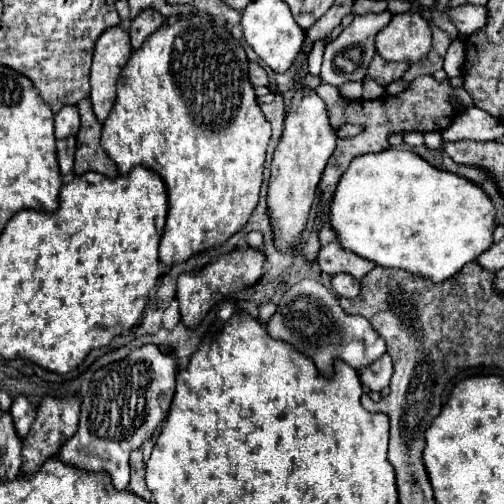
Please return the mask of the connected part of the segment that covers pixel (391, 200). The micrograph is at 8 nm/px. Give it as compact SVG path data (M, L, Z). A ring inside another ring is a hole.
M384 150L378 154L362 154L354 158L342 174L332 200L330 224L338 234L338 242L346 250L368 258L386 268L402 268L422 274L432 282L444 282L464 264L474 262L492 244L496 226L496 210L484 190L452 172L438 170L410 150Z

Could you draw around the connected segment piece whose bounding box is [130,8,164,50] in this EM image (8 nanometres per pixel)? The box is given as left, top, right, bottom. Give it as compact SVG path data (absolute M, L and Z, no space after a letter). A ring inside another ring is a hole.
M152 8L144 10L144 12L142 12L136 20L132 20L132 24L130 24L132 48L134 48L134 50L140 48L142 42L144 42L150 34L154 34L162 24L164 24L164 18L160 16L160 12L156 12L156 10L152 10Z

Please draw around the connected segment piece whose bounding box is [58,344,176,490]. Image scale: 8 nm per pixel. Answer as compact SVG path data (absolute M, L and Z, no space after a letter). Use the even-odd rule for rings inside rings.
M146 344L130 352L126 360L108 364L94 372L82 402L80 428L60 448L60 460L86 472L108 472L112 486L126 490L130 482L130 452L140 448L164 422L176 384L176 356ZM124 438L124 440L112 440Z

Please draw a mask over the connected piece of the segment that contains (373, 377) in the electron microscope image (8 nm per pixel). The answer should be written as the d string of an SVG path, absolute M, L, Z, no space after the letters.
M382 354L374 364L360 372L360 382L368 386L372 392L380 392L384 386L388 386L390 378L392 378L392 358L388 354Z

